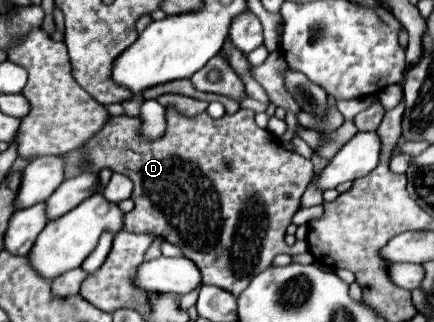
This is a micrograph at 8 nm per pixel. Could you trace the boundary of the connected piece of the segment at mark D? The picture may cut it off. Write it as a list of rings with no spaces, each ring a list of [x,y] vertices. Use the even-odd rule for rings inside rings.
[[[173,106],[165,108],[167,130],[157,140],[145,140],[141,136],[141,120],[129,116],[109,118],[105,128],[93,136],[83,148],[65,154],[67,170],[65,178],[77,176],[81,170],[99,172],[101,168],[111,168],[113,172],[125,174],[133,180],[133,202],[135,208],[125,216],[125,230],[135,234],[163,236],[167,242],[181,248],[181,252],[201,268],[203,284],[213,284],[233,292],[235,296],[265,268],[271,266],[277,254],[301,254],[307,252],[303,246],[287,246],[285,230],[291,224],[293,214],[301,206],[301,196],[313,176],[311,160],[291,154],[281,148],[279,140],[269,130],[255,124],[255,114],[251,110],[239,110],[237,114],[225,114],[221,118],[211,118],[201,112],[193,118],[179,114]],[[83,158],[89,158],[87,168],[79,168]]]

